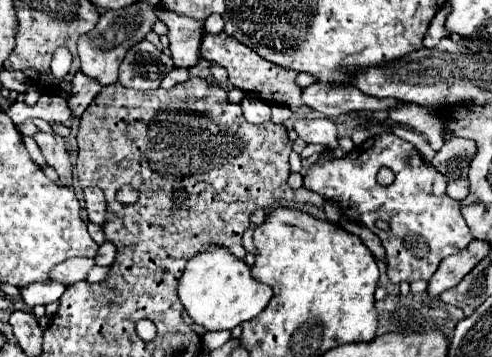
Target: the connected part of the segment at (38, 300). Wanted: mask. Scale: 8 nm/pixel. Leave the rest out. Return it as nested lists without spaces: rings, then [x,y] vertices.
[[[46,281],[46,283],[32,283],[24,289],[20,289],[22,299],[28,307],[36,305],[48,305],[52,301],[58,301],[60,295],[64,293],[64,285],[56,281]]]

